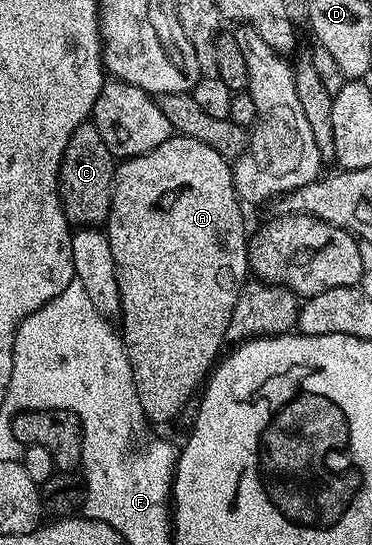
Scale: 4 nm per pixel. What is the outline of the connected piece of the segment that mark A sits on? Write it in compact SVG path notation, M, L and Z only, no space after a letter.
M172 136L152 152L117 163L104 233L112 248L122 305L120 337L132 364L136 396L140 396L147 423L172 421L189 404L190 397L199 393L223 353L222 345L227 345L228 324L250 268L242 209L243 203L234 191L231 163L200 140Z

